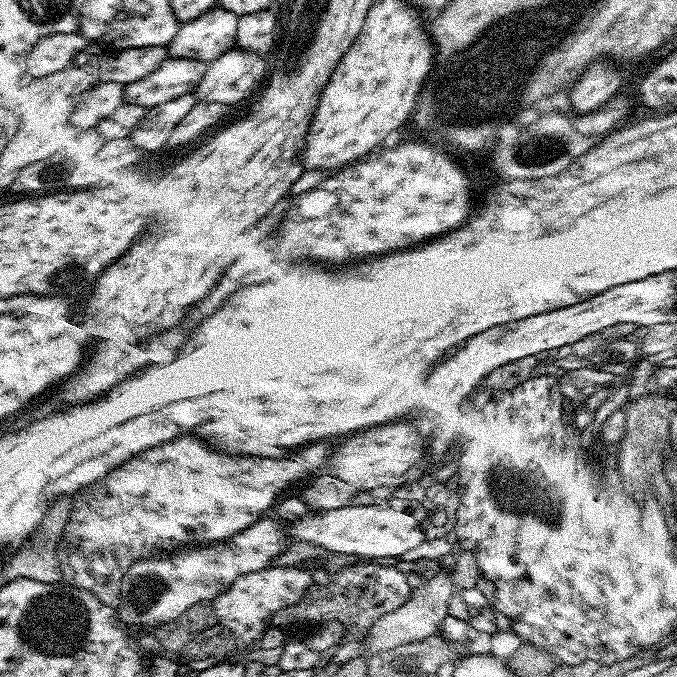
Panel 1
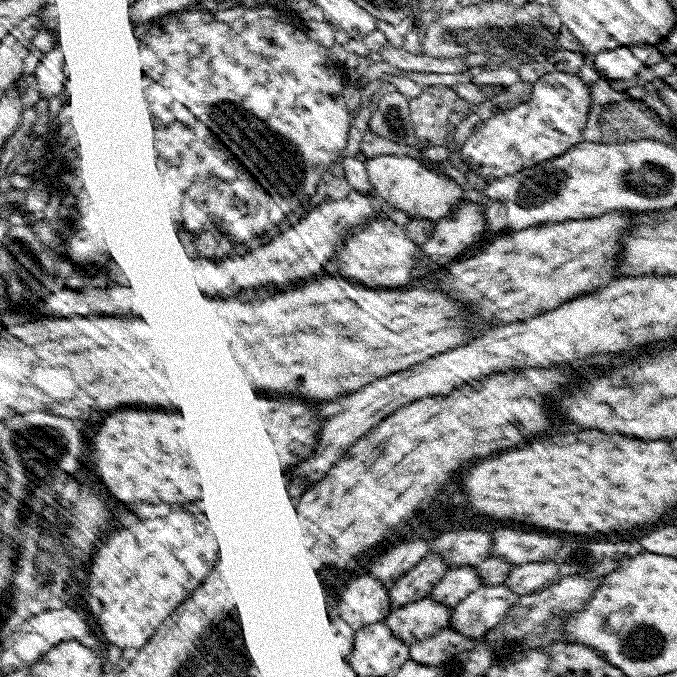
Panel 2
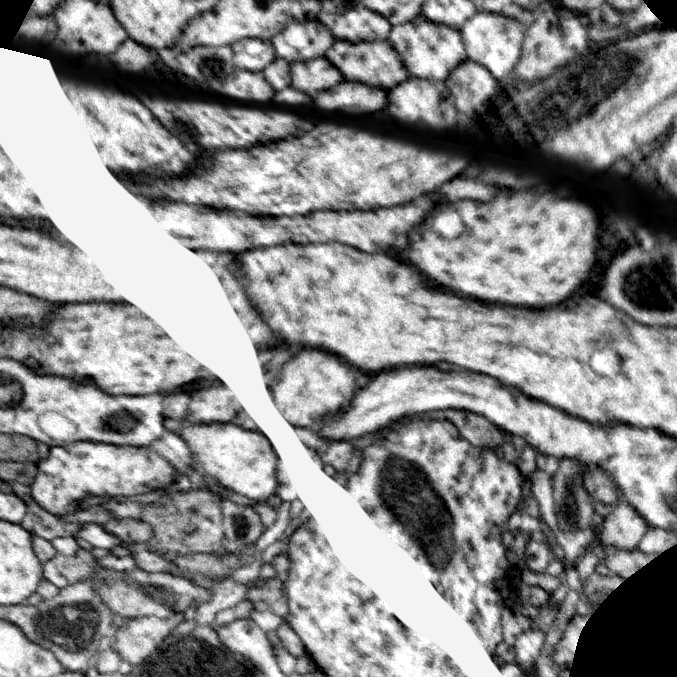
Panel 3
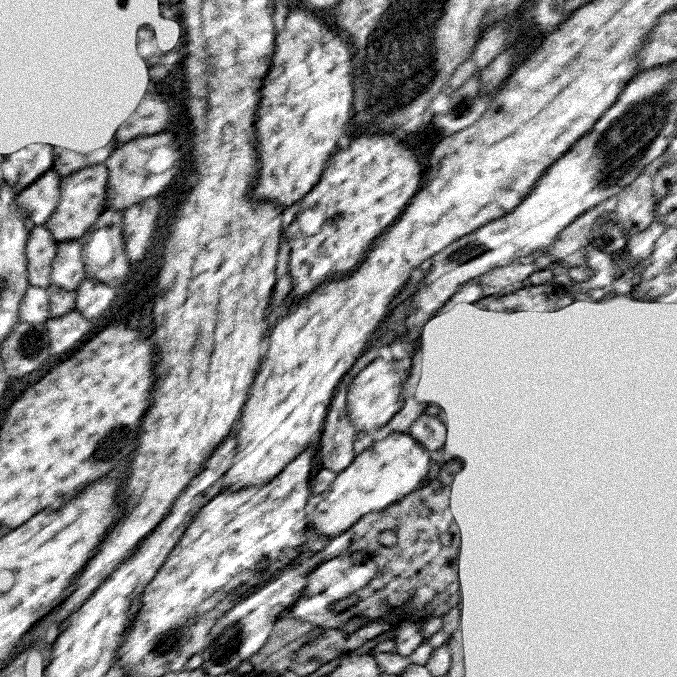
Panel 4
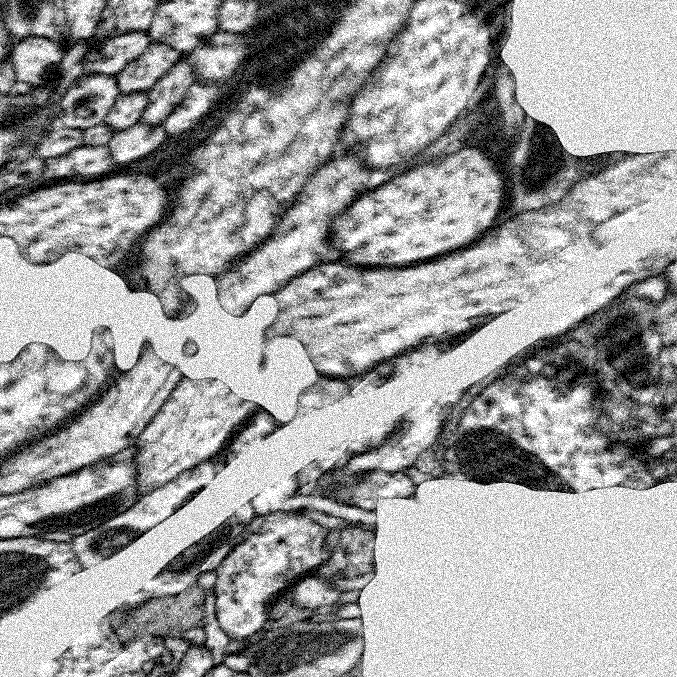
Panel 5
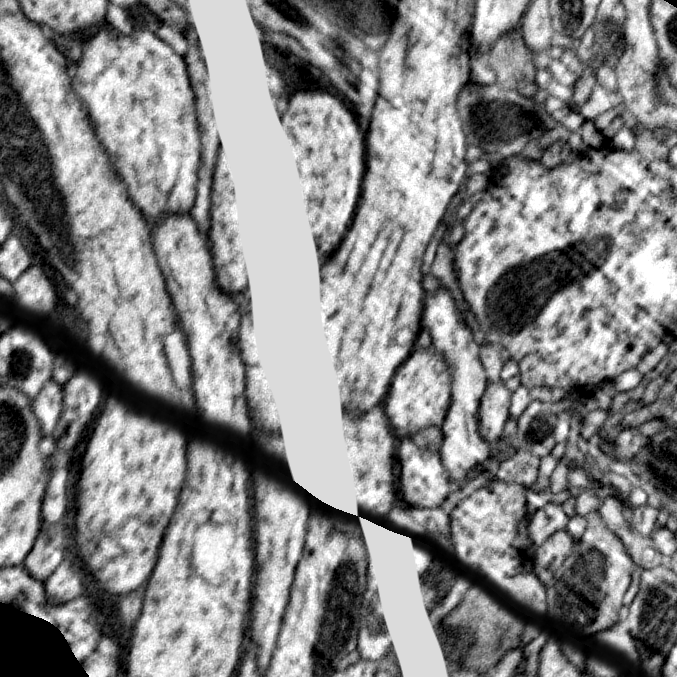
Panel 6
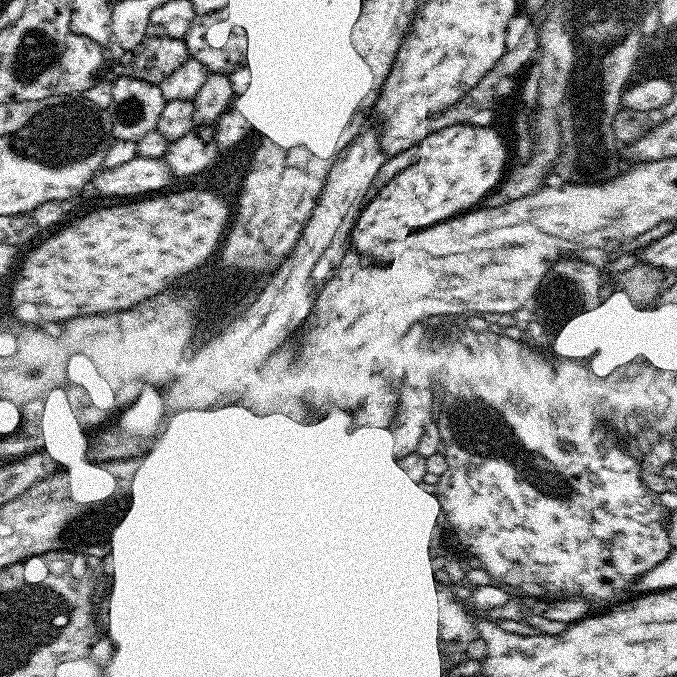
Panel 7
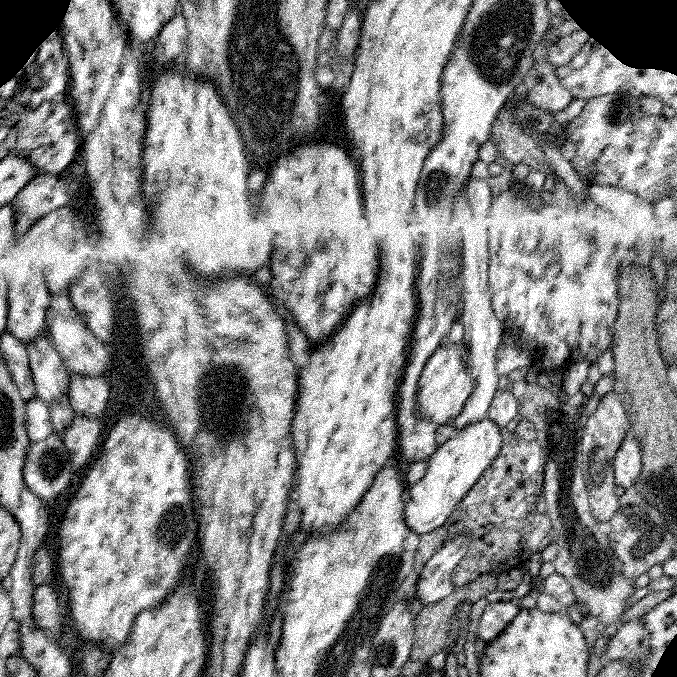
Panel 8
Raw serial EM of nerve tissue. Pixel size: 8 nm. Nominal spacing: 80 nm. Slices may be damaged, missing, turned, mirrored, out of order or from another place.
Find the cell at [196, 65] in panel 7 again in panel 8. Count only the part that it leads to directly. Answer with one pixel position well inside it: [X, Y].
[28, 295]

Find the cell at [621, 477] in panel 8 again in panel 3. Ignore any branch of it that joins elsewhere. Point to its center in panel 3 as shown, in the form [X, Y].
[244, 637]

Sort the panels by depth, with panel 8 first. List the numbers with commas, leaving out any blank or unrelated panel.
8, 4, 1, 3, 2, 5, 6, 7

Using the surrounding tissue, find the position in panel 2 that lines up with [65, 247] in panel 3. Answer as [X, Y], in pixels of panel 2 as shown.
[657, 331]

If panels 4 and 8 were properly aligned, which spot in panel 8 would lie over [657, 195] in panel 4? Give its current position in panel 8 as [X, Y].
[563, 70]

